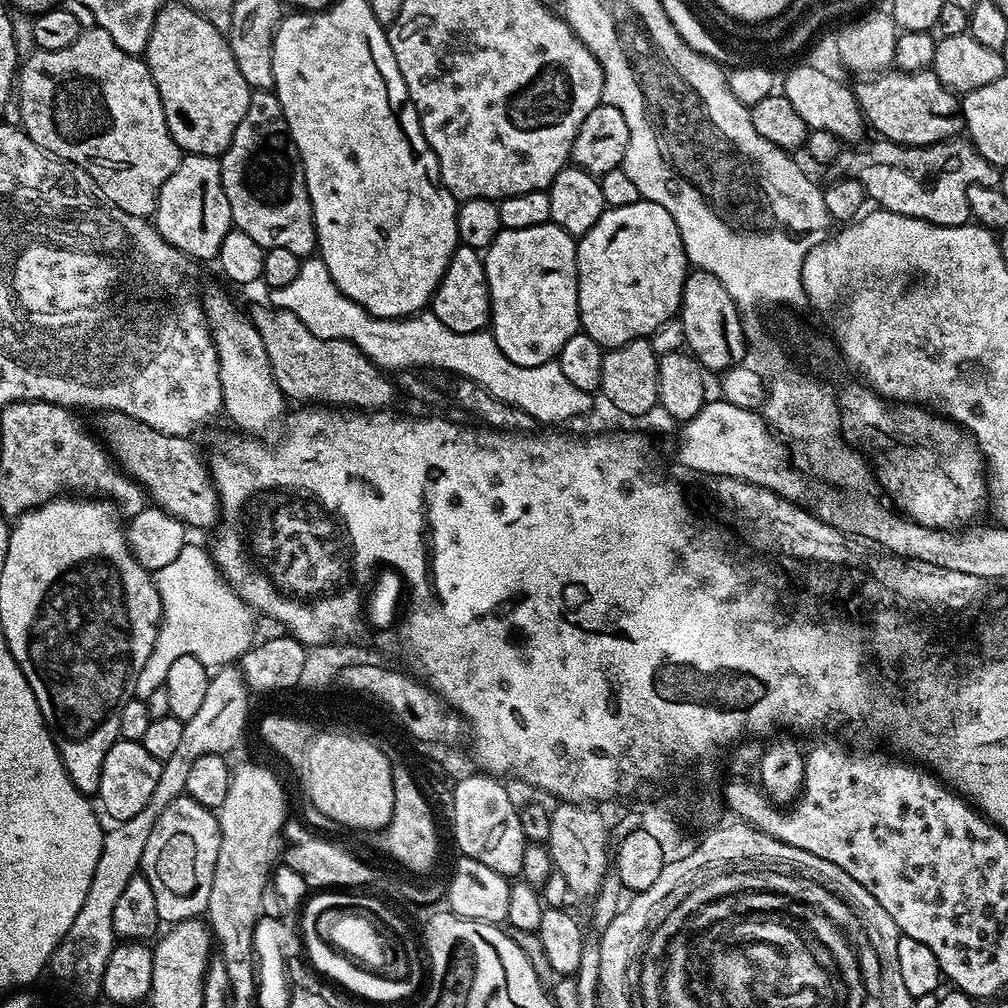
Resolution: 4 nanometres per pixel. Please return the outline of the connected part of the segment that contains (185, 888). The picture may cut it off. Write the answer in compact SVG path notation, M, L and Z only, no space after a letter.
M187 794L180 796L156 819L150 838L146 842L146 850L140 859L139 871L150 882L150 890L154 890L154 903L158 906L161 921L179 922L199 917L208 907L210 886L214 882L214 866L218 862L218 846L220 845L220 821L213 809L203 808Z

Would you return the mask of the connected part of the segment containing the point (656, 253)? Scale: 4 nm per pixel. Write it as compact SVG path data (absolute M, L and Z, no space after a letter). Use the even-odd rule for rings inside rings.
M641 198L630 206L618 206L617 208L605 207L603 214L594 222L594 226L584 236L579 237L576 245L576 273L578 274L578 306L580 307L580 327L582 331L594 342L598 342L600 347L607 350L617 348L631 340L651 337L661 325L667 320L673 319L679 313L680 303L682 302L682 290L684 289L684 280L690 271L690 261L684 247L682 246L682 234L670 214L662 205L654 200L645 200Z

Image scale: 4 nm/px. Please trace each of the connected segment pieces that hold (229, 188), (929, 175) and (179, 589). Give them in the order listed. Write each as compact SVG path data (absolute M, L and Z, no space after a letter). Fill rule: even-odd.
M253 91L250 106L246 106L246 114L242 114L242 122L238 122L234 138L218 163L222 190L226 190L232 222L239 231L250 234L266 250L290 250L290 254L301 258L311 257L317 251L304 167L289 137L275 91Z
M967 138L942 140L937 144L914 146L913 144L895 144L893 140L873 139L873 144L865 148L856 148L853 152L841 151L834 161L839 175L862 182L869 197L876 196L881 209L898 212L903 216L913 216L919 220L929 220L932 224L941 224L949 228L969 223L968 191L972 184L985 184L997 187L1002 175L1001 169L992 165Z
M185 543L183 550L168 566L162 566L154 573L154 579L160 595L160 622L150 658L146 658L146 666L142 666L136 679L135 695L143 701L155 689L164 686L174 658L193 656L215 670L239 661L254 643L253 609L224 579L207 547Z

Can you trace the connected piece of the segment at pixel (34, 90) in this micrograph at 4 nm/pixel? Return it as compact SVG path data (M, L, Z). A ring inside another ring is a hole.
M99 26L81 31L78 39L65 48L42 48L33 51L27 57L28 60L19 65L18 79L14 84L15 99L20 99L19 127L24 133L44 149L45 153L52 153L52 142L50 140L62 140L64 134L68 134L68 124L76 124L72 130L72 136L104 136L90 140L100 142L102 148L108 146L108 150L122 154L124 152L124 168L134 166L132 170L124 172L106 172L99 187L108 192L107 203L113 208L120 208L131 216L151 217L156 211L156 199L160 197L162 186L174 170L178 170L182 153L180 147L174 142L170 130L166 126L166 114L162 110L162 98L152 81L152 75L147 63L139 55L124 52L114 42L114 38Z

